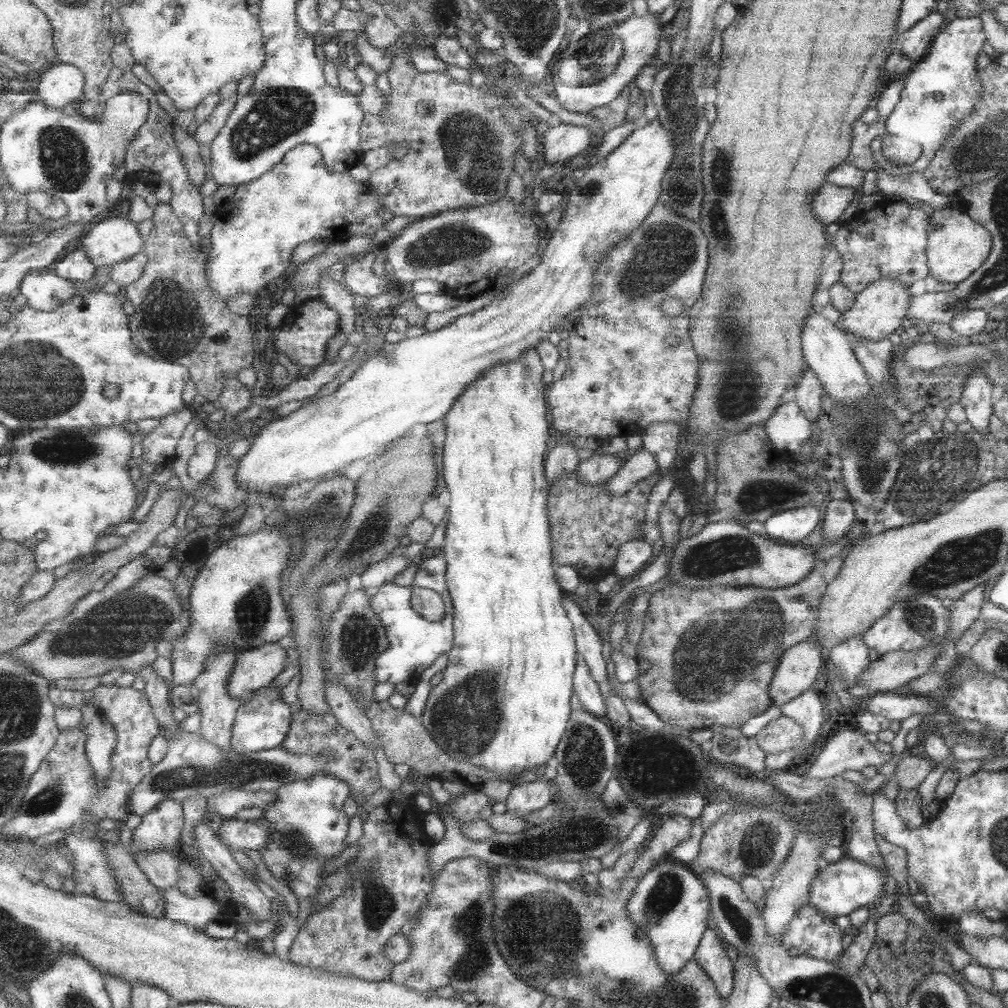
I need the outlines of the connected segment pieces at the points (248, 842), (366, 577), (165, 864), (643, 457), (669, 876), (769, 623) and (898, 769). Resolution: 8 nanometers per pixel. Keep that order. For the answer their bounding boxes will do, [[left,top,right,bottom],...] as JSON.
[[217,818,271,851],[359,553,415,595],[136,850,180,891],[608,447,659,497],[627,858,712,974],[635,570,825,732],[895,753,935,790]]

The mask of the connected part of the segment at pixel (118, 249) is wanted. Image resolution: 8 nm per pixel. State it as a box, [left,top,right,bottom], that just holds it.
[82,216,145,267]

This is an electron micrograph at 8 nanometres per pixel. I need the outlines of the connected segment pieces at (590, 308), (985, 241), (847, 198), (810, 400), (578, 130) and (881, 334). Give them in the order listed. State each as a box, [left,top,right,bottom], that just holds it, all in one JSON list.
[[546,203,709,447],[925,204,991,285],[812,183,854,227],[794,370,822,422],[543,123,595,164],[831,279,911,342]]

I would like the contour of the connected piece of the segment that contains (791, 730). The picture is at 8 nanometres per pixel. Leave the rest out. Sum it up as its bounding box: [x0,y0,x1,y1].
[755,716,803,755]

